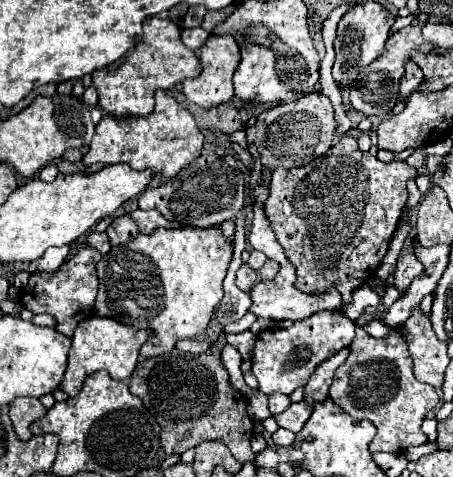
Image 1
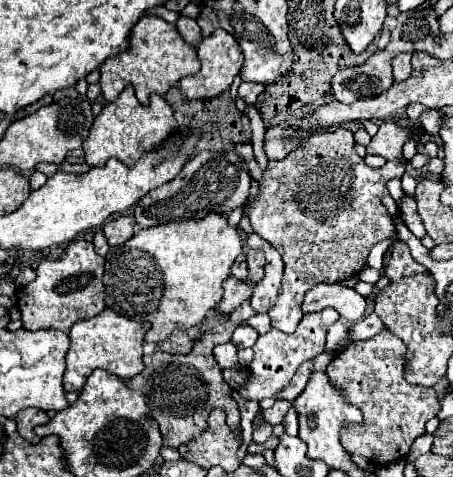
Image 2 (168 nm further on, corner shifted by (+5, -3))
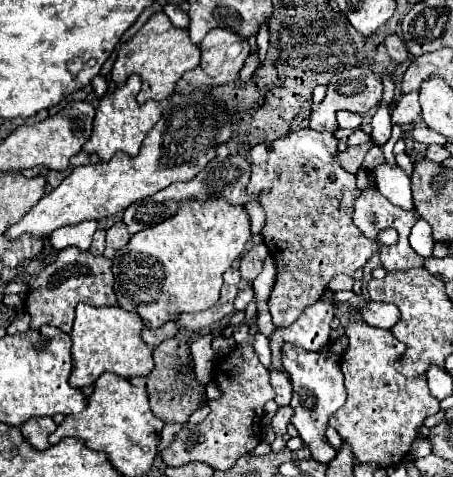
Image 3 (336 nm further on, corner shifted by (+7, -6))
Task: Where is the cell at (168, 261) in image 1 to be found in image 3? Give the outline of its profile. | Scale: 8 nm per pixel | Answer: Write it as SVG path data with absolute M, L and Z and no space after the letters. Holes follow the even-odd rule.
M195 200L183 202L181 210L173 218L137 232L135 236L131 236L125 248L115 252L113 292L117 294L117 306L137 312L151 330L157 330L159 326L177 320L185 312L203 312L215 306L219 290L223 286L223 274L237 258L241 258L249 238L249 216L245 214L243 206L231 206L225 200L213 200L205 204L199 204Z

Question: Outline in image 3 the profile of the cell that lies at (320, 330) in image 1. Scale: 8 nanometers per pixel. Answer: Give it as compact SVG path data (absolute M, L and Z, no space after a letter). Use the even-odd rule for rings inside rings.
M315 302L301 318L297 318L291 326L275 330L269 336L269 348L271 348L271 366L269 372L283 372L281 366L281 346L283 344L295 344L309 352L317 352L327 346L329 332L331 332L331 320L333 320L333 306L327 302Z

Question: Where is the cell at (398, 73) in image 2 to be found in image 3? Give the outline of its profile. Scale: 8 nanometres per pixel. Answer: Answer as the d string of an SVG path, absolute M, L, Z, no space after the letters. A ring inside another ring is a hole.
M393 34L393 36L387 36L385 46L387 46L387 52L389 52L391 60L397 62L399 66L405 64L405 62L409 60L409 56L407 56L407 48L405 48L405 44L401 42L399 36L395 36L395 34Z

